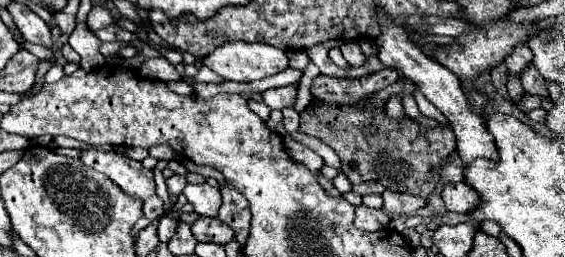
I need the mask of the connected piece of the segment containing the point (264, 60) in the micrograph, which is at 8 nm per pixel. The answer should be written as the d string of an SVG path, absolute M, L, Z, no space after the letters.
M229 42L201 60L203 66L231 82L255 82L287 68L287 54L269 44Z

